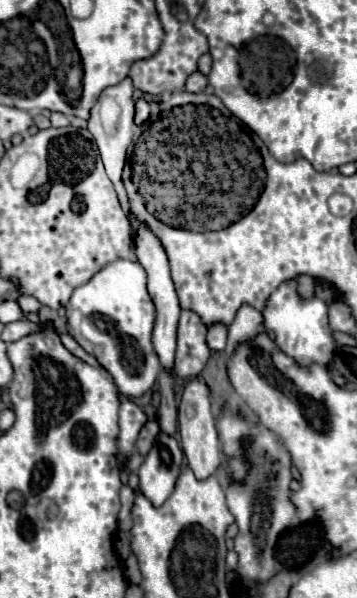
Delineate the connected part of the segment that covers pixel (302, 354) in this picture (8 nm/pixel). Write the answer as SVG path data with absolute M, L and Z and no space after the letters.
M285 282L279 286L277 292L271 294L263 312L265 328L269 332L275 332L275 342L283 352L297 358L297 362L301 362L303 366L307 366L309 362L327 366L337 346L327 322L327 304L317 296L311 300L301 300L295 288L297 288L297 282Z

